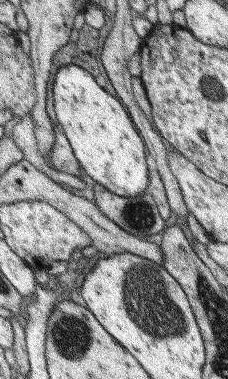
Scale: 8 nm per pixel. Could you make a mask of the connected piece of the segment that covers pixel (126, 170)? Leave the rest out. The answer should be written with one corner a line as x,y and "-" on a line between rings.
71,63
62,67
53,82
55,114
68,136
85,173
122,197
136,197
146,192
150,169
146,144
128,115
128,109
98,83
90,70

